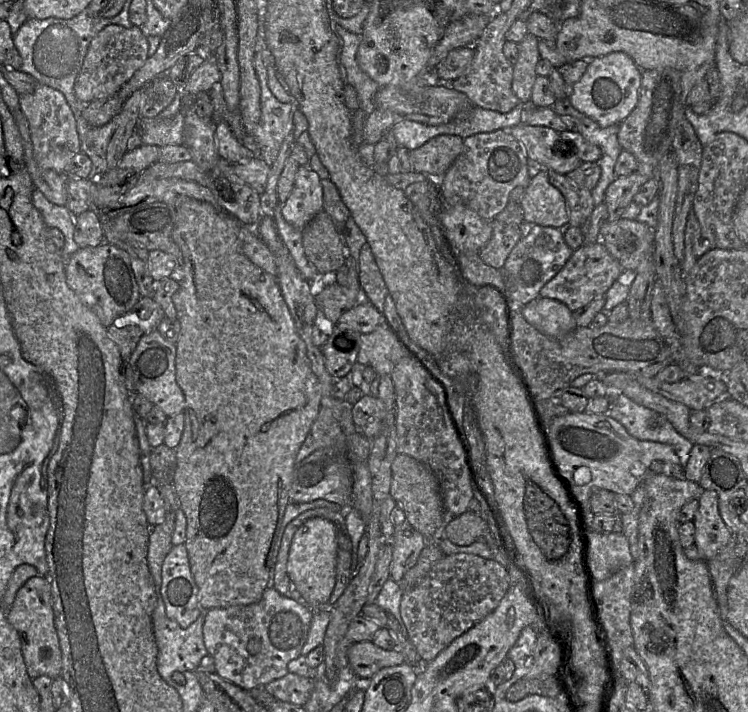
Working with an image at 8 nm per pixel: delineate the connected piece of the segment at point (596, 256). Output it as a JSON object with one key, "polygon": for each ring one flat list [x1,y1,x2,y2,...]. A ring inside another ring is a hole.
{"polygon":[[602,241,583,245,573,252,560,272,542,287,539,296,557,300,574,312,605,295,622,273,623,267,607,251]]}

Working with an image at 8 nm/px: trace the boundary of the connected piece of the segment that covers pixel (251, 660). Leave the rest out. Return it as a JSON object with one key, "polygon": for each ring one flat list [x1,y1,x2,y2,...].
{"polygon":[[266,588,262,598,256,603,207,610,203,624,203,641,208,654,214,659,215,672,245,691,251,691,288,673,288,663,301,655,311,620,312,609,306,603,284,596,275,588]]}

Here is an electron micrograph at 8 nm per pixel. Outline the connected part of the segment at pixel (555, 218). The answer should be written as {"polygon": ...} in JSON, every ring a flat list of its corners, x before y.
{"polygon":[[531,168,531,180,522,199,523,220,527,226,564,229,569,226,569,210,562,193,553,186,547,169]]}

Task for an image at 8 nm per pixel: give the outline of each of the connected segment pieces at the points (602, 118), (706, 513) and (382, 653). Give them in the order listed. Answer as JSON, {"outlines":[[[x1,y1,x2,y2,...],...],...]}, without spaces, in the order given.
{"outlines":[[[612,52,589,61,581,79,572,85,570,102,575,109,596,121,601,127,620,124,638,103,642,70,625,52]],[[704,490,698,502,699,507,693,519,694,546,707,562,728,544,731,532,720,516,715,491]],[[371,641,353,643,348,649,347,656,358,679,370,679,383,668,406,663,405,656,397,648,383,650]]]}

